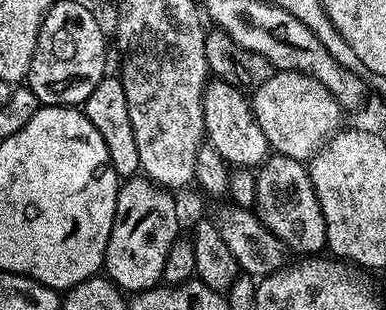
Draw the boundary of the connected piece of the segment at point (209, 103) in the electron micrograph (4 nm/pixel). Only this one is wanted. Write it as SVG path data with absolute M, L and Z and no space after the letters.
M219 79L209 80L202 95L202 117L207 144L212 145L229 166L255 170L269 158L268 140L262 135L262 127L258 127L258 119L254 119L252 102L245 90Z

